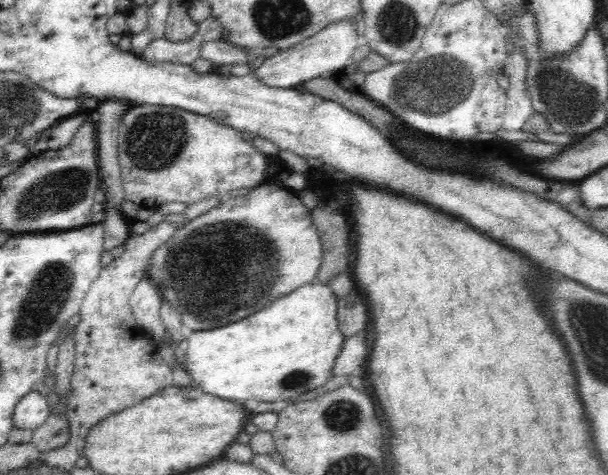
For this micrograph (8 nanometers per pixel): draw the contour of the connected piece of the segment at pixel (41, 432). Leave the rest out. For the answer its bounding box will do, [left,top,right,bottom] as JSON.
[31,405,69,453]

